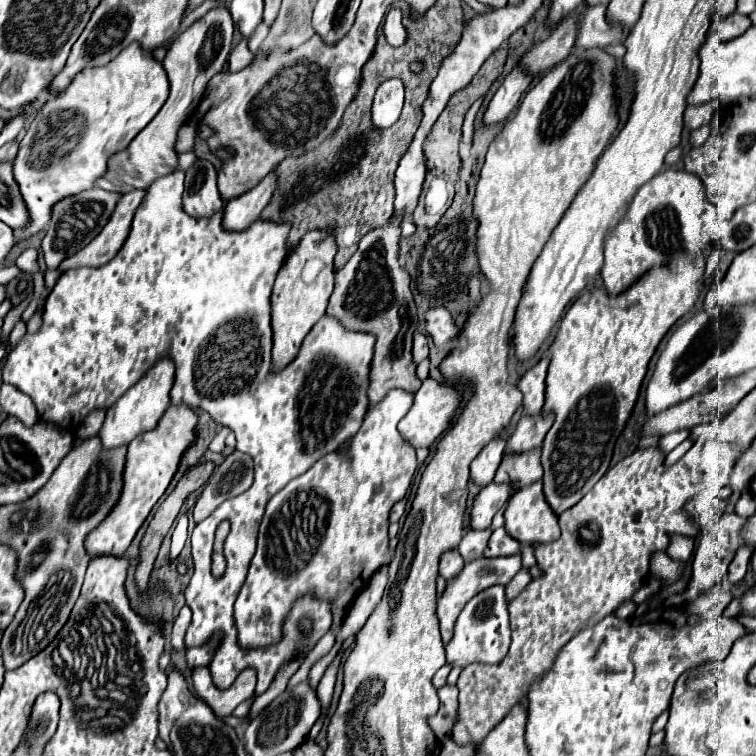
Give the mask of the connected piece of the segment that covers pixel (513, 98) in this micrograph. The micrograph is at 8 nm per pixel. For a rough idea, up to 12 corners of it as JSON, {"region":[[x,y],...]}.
{"region":[[514,67],[488,105],[484,127],[506,123],[532,77]]}

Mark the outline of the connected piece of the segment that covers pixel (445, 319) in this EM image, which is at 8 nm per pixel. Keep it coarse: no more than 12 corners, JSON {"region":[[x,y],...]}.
{"region":[[446,307],[426,311],[426,331],[436,345],[458,335]]}

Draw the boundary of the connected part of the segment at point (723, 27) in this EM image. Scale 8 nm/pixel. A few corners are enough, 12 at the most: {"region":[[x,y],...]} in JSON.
{"region":[[732,13],[722,19],[716,35],[722,41],[745,33],[752,23],[748,16]]}

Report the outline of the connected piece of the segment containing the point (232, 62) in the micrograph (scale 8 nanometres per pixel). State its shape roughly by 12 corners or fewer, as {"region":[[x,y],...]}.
{"region":[[242,39],[228,57],[228,71],[248,67],[254,53]]}

